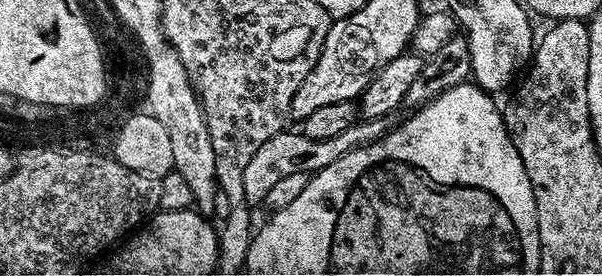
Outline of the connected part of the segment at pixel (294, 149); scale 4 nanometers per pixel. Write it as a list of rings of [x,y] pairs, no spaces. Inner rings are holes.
[[[366,118],[354,122],[351,128],[347,128],[347,132],[339,132],[339,136],[334,138],[308,138],[300,132],[294,132],[294,134],[282,132],[271,136],[271,140],[267,140],[267,144],[263,144],[259,152],[255,152],[251,164],[247,164],[247,172],[243,172],[245,196],[250,203],[264,203],[267,192],[271,192],[271,188],[277,181],[295,172],[315,175],[323,168],[327,168],[327,164],[335,164],[339,156],[360,146],[370,146],[373,142],[377,142],[384,134],[388,134],[390,129],[390,123],[384,118]]]

